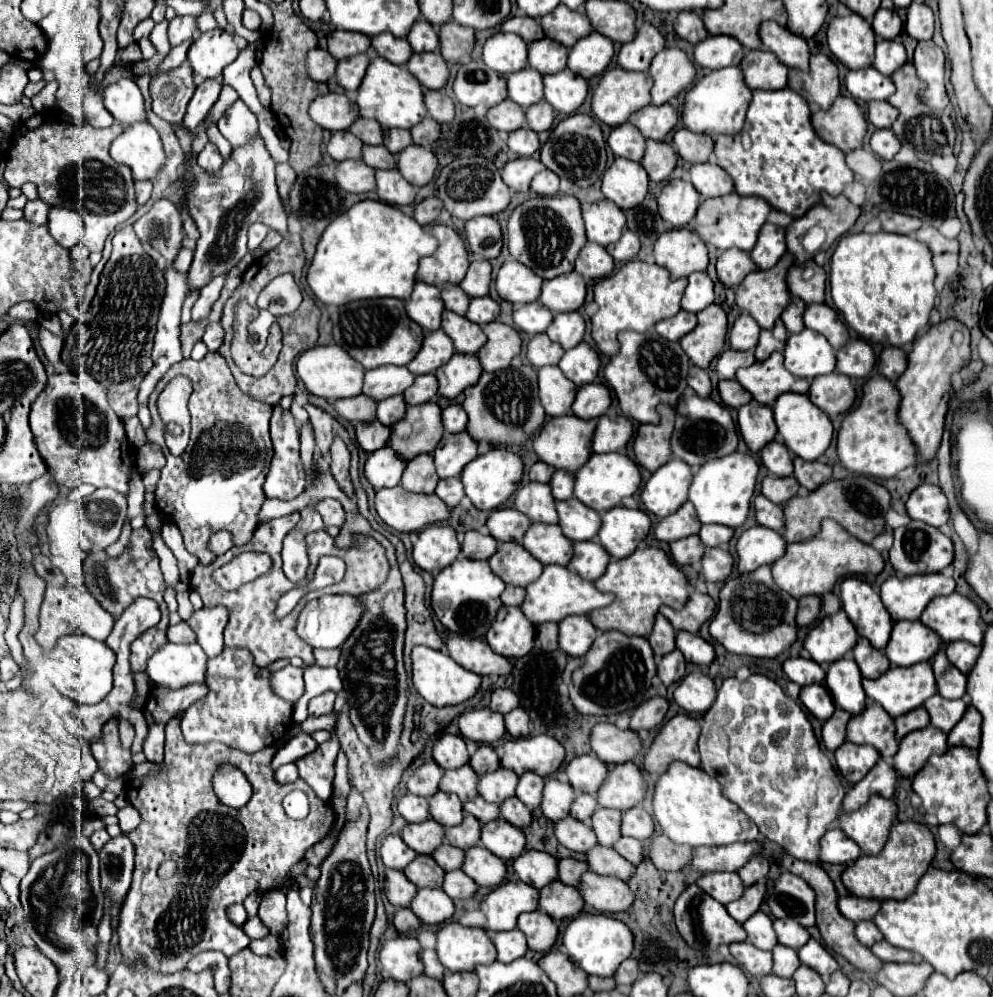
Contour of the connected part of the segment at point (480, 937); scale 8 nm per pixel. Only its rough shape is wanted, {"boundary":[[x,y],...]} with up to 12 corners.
{"boundary":[[445,923],[437,955],[449,971],[497,959],[485,929]]}

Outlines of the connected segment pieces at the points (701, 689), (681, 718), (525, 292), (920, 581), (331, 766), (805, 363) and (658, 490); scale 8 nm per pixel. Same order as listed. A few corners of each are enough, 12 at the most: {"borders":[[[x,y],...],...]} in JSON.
{"borders":[[[701,671],[685,675],[675,689],[677,705],[703,715],[717,687]],[[689,715],[669,719],[645,753],[643,769],[667,771],[671,761],[699,767],[701,725]],[[519,261],[497,273],[497,293],[509,303],[539,299],[543,279]],[[947,573],[889,577],[881,601],[893,621],[921,617],[951,595]],[[333,735],[295,761],[299,777],[323,801],[333,791],[339,743]],[[811,329],[789,335],[785,369],[815,379],[835,369],[835,349]],[[671,459],[641,491],[657,517],[687,501],[691,467]]]}

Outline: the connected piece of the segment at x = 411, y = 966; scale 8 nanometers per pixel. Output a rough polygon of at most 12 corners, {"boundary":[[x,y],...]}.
{"boundary":[[411,935],[383,943],[379,961],[395,981],[423,973],[421,945]]}

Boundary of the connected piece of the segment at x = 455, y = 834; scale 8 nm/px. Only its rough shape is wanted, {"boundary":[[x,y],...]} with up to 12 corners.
{"boundary":[[467,813],[445,839],[465,851],[479,845],[481,823]]}

